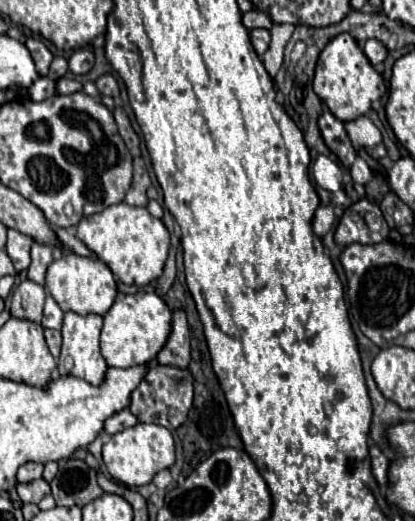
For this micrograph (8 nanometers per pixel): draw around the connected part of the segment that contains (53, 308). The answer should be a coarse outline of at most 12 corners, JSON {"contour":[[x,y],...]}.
{"contour":[[47,294],[43,328],[61,328],[63,310]]}

